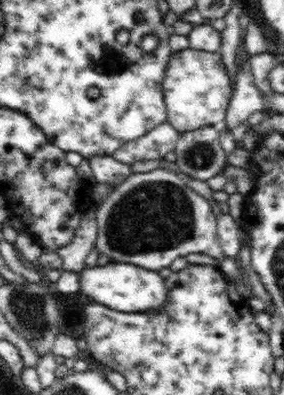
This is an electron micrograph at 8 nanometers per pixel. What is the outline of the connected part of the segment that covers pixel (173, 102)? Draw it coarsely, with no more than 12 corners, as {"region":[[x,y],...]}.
{"region":[[173,51],[167,120],[188,132],[226,118],[233,87],[218,52]]}

